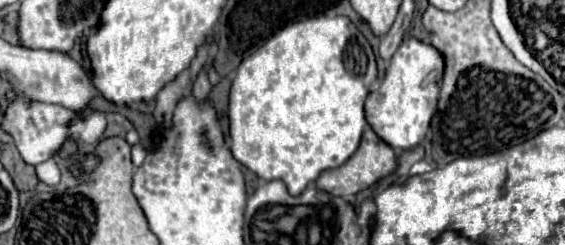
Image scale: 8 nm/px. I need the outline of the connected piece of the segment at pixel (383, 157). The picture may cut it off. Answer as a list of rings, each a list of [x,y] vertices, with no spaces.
[[[370,126],[364,128],[364,136],[360,140],[360,148],[340,166],[340,168],[330,168],[328,172],[322,172],[316,180],[316,186],[332,196],[342,196],[342,198],[348,198],[348,196],[354,196],[358,194],[360,190],[364,188],[370,188],[372,184],[376,184],[380,178],[392,174],[396,170],[398,162],[396,162],[396,154],[394,150],[384,144]]]

